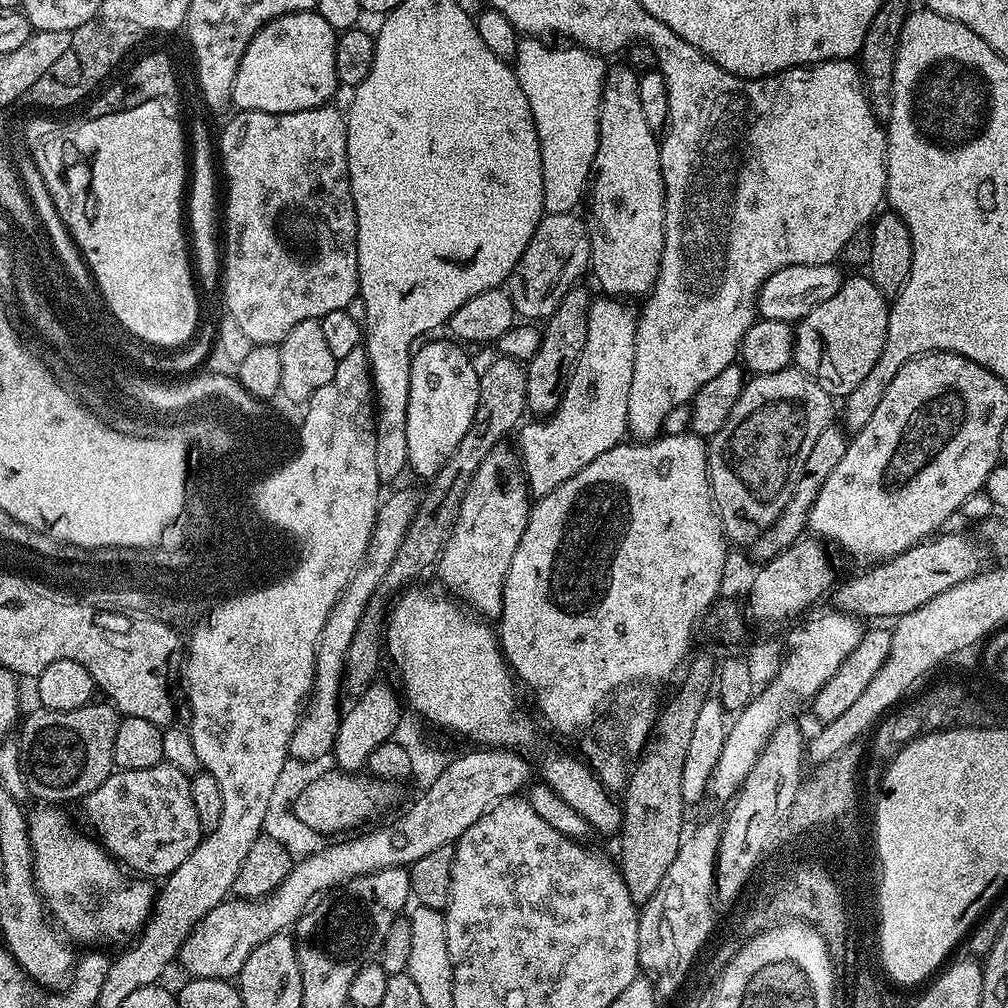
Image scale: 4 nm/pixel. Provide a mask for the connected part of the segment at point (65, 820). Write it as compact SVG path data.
M40 806L40 809L36 813L31 813L28 821L28 837L30 838L30 846L32 847L32 871L36 874L36 888L40 892L40 896L44 900L44 907L48 909L49 913L54 917L55 923L58 925L61 932L69 941L75 942L77 945L88 944L84 946L96 946L99 940L105 940L108 944L120 944L125 943L124 936L132 938L139 933L143 928L148 917L154 907L154 884L151 879L137 878L135 875L129 874L122 867L120 861L113 858L111 854L105 850L104 845L99 840L93 838L91 835L80 836L78 829L72 825L72 820L63 812L63 807L60 806Z

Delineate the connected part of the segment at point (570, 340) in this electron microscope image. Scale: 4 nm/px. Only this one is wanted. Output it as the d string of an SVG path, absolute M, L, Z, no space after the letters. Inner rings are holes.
M573 286L562 302L558 302L554 314L543 321L541 345L537 353L526 362L527 411L533 417L547 418L558 410L562 394L566 394L566 386L582 354L582 346L586 346L586 324L594 296L580 287Z

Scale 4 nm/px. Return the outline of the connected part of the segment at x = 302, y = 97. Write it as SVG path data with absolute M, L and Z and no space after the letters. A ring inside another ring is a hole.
M316 11L291 12L289 16L279 16L271 20L265 28L246 46L238 74L234 78L232 104L245 112L297 112L322 108L338 89L334 70L334 50L336 49L336 29L330 26Z

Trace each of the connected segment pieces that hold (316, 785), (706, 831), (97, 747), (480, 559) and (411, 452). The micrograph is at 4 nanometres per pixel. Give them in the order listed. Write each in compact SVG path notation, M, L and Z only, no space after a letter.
M333 768L310 783L292 804L295 818L320 834L334 834L354 828L376 815L386 800L385 783L366 774L346 773Z
M712 820L700 824L681 839L678 854L670 870L662 877L654 898L639 909L639 971L661 997L672 996L684 984L696 955L704 948L712 932L712 908L716 890L716 859L720 845L721 825Z
M89 702L78 710L50 710L36 706L29 716L27 713L23 717L18 728L20 761L31 795L37 796L40 802L83 801L84 797L98 790L98 786L102 786L102 782L106 782L108 775L114 771L114 734L118 734L122 717L113 704L96 703Z
M508 442L498 443L478 466L460 503L452 536L438 561L440 580L449 588L447 591L481 617L499 617L506 570L510 570L510 558L514 558L514 550L522 542L529 511L530 489L520 453Z
M451 339L431 340L415 349L410 366L410 398L406 406L408 468L425 478L434 477L442 470L469 430L478 406L481 375L459 343Z

